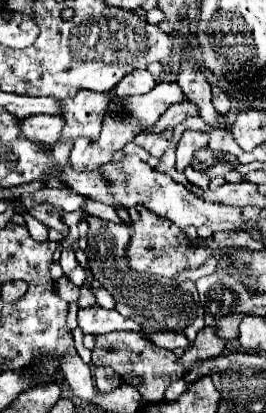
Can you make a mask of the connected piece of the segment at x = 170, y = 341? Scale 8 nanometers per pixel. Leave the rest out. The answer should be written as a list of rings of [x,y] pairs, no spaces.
[[[166,331],[166,333],[154,333],[150,335],[152,343],[158,345],[158,347],[164,347],[164,349],[176,349],[176,347],[182,347],[182,349],[188,349],[192,345],[192,341],[188,341],[186,335],[182,333],[172,333],[172,331]]]

